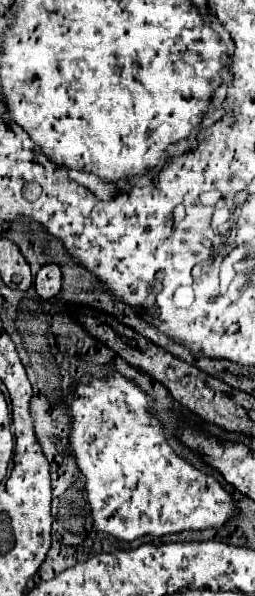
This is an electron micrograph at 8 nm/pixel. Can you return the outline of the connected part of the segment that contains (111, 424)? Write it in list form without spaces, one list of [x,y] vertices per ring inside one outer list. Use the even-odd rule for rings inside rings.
[[[114,372],[108,380],[98,380],[98,378],[82,378],[76,382],[76,388],[74,388],[74,394],[70,396],[70,410],[72,410],[72,438],[70,438],[70,446],[72,446],[72,452],[76,456],[76,462],[78,462],[78,468],[82,470],[82,474],[86,476],[86,490],[88,490],[88,502],[92,506],[92,518],[94,518],[94,528],[96,530],[102,530],[102,532],[108,532],[120,540],[134,540],[134,538],[140,538],[140,536],[146,536],[146,534],[152,534],[152,536],[166,536],[166,534],[174,534],[174,532],[182,532],[182,530],[204,530],[204,528],[218,528],[222,526],[228,516],[234,516],[238,514],[234,504],[232,504],[232,498],[230,494],[214,480],[214,476],[210,474],[204,474],[196,468],[192,468],[184,458],[176,456],[174,450],[168,446],[168,442],[164,440],[164,434],[162,434],[162,426],[158,422],[158,418],[154,418],[150,412],[148,412],[148,402],[150,398],[132,382],[132,380],[126,380],[122,374]]]

